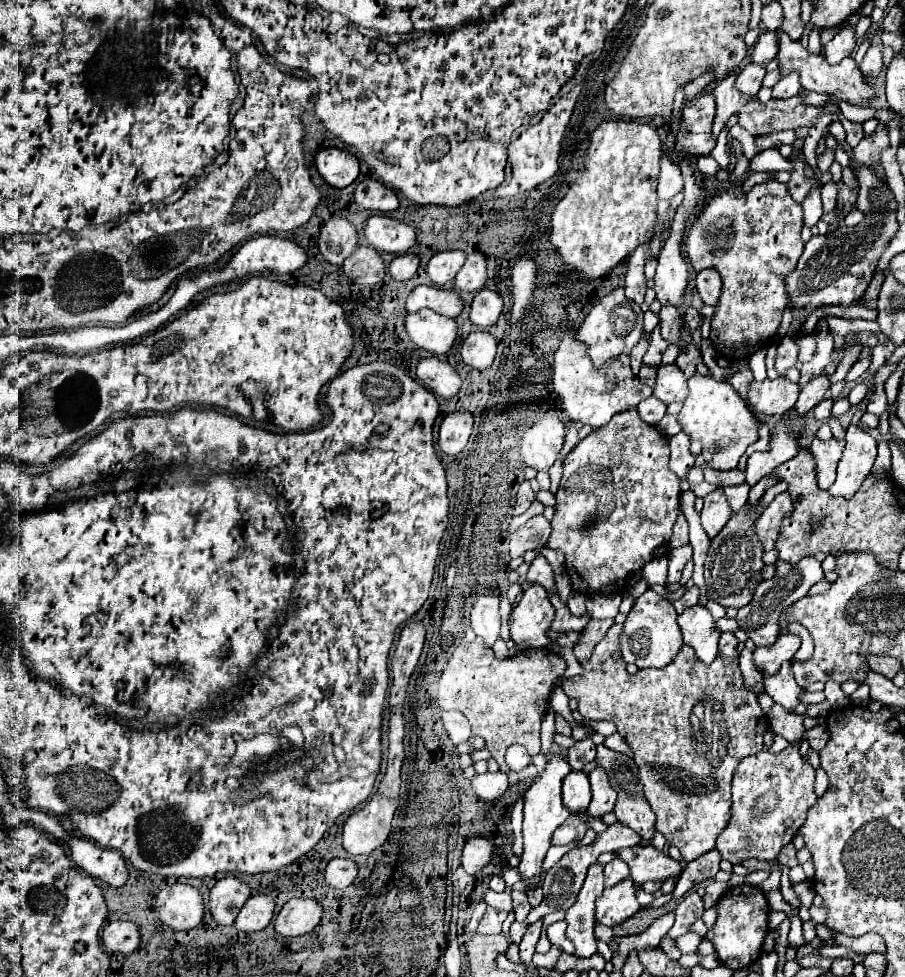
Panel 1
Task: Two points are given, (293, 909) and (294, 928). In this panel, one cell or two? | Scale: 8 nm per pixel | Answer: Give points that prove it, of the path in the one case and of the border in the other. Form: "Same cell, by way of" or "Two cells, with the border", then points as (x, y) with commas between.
Same cell, by way of (296, 919)

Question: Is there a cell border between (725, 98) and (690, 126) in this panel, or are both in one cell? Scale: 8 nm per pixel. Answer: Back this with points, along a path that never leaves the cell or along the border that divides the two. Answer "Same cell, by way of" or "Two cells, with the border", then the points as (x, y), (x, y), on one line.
Two cells, with the border (712, 92), (715, 98), (715, 116), (711, 133), (713, 134), (713, 137), (716, 138)

